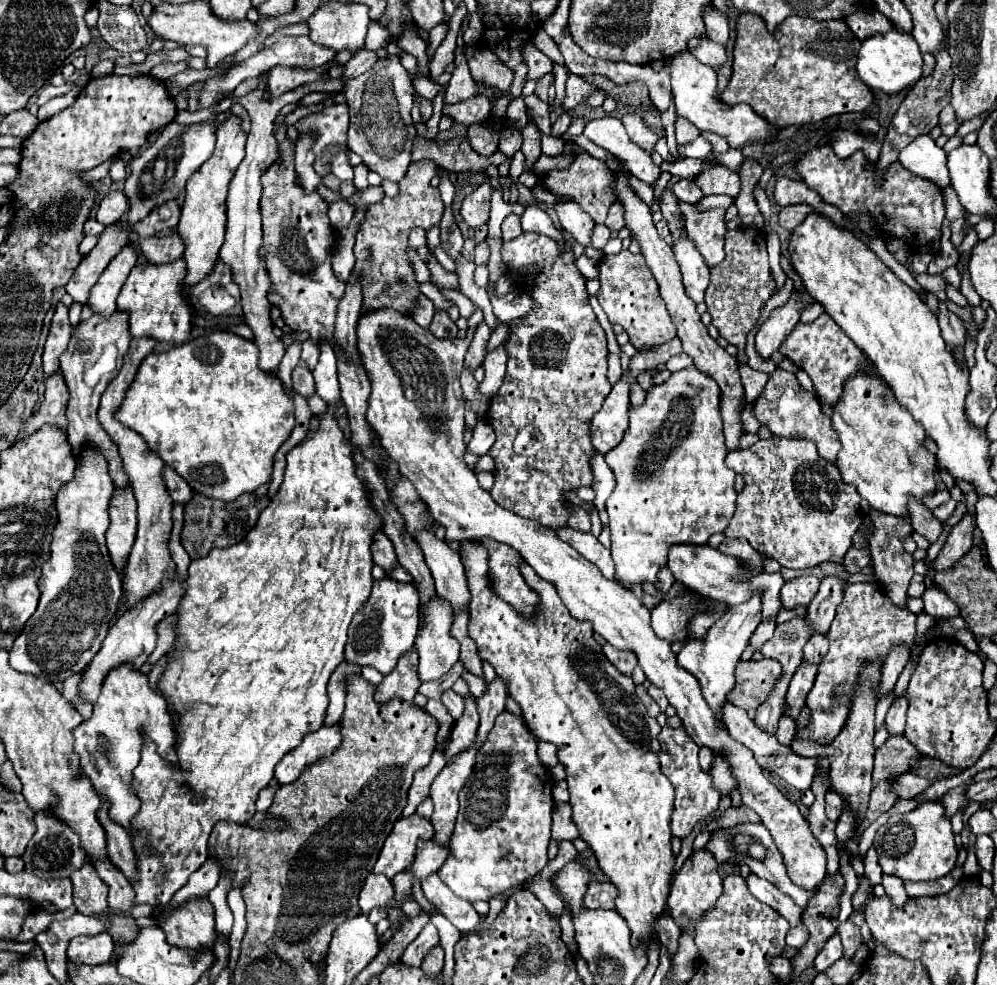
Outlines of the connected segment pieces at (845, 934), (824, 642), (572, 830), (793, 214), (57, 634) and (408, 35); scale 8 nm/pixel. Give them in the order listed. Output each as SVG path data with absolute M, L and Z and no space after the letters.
M844 922L838 926L838 936L840 936L842 946L844 946L844 958L854 958L856 950L862 946L860 928L852 922Z
M814 634L808 644L804 646L804 658L812 664L820 664L822 658L826 656L828 652L828 638L826 634Z
M556 804L554 808L554 824L552 824L552 838L554 840L576 840L580 834L578 834L578 828L572 820L572 808L570 804Z
M794 204L794 206L786 206L782 208L780 212L780 226L788 228L788 230L794 230L798 224L804 222L804 218L808 214L820 214L816 208L808 206L808 204Z
M90 444L78 456L74 478L62 484L54 498L58 524L52 532L50 558L42 566L38 580L42 590L38 610L30 616L10 650L10 666L14 670L34 676L60 674L62 680L92 662L108 634L110 620L122 596L122 576L116 572L104 542L108 504L114 492L108 460L100 448Z
M408 28L404 30L404 34L398 40L398 46L404 48L404 52L412 54L416 58L417 66L422 76L429 76L428 56L426 56L426 42L422 38L418 38L416 34L412 34Z

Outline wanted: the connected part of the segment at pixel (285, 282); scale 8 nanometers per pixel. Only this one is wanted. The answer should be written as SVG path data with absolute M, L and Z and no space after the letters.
M290 138L280 142L278 166L270 166L262 176L264 190L260 212L264 238L260 254L270 278L268 300L272 306L280 308L284 322L292 330L308 332L316 344L322 336L332 344L332 324L336 320L340 296L344 296L344 282L336 280L330 262L336 236L328 220L328 202L324 202L318 192L306 194L298 184L294 170L294 144L296 142Z

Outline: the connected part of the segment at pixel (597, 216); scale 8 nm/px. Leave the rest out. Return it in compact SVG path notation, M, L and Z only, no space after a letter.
M588 152L574 154L572 164L566 168L552 168L550 172L546 172L542 176L542 184L552 194L556 194L560 198L570 198L572 202L576 202L586 214L590 214L590 218L596 224L602 224L606 220L608 208L616 200L616 178L614 178L612 170L606 166L606 162L592 158Z

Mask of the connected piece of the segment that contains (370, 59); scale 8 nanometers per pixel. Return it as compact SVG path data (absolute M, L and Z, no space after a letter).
M360 50L358 54L352 56L350 62L344 64L344 72L342 72L342 78L354 78L354 76L360 76L364 74L368 68L372 68L372 64L378 60L376 52L372 50Z

